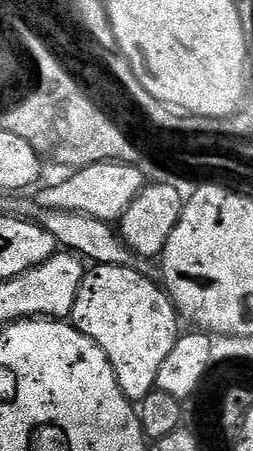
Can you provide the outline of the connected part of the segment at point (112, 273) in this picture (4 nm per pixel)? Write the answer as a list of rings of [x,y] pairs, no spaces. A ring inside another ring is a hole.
[[[91,266],[76,293],[69,322],[104,349],[120,389],[132,401],[141,401],[156,390],[160,365],[172,353],[172,345],[176,345],[180,334],[180,316],[174,302],[151,276],[142,275],[137,266]]]

